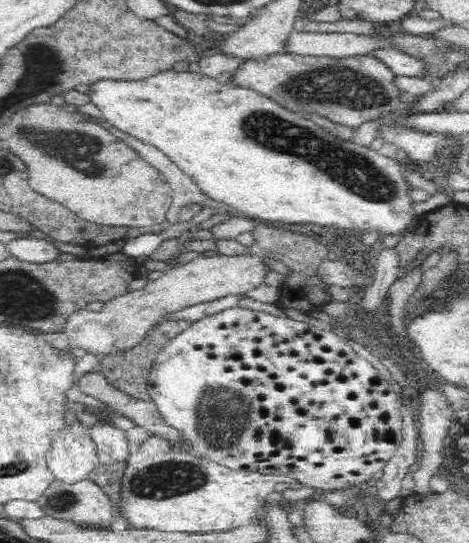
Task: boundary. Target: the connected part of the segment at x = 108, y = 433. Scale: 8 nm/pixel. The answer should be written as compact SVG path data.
M97 421L91 427L97 455L106 463L125 462L133 450L126 439L126 432L107 423Z

